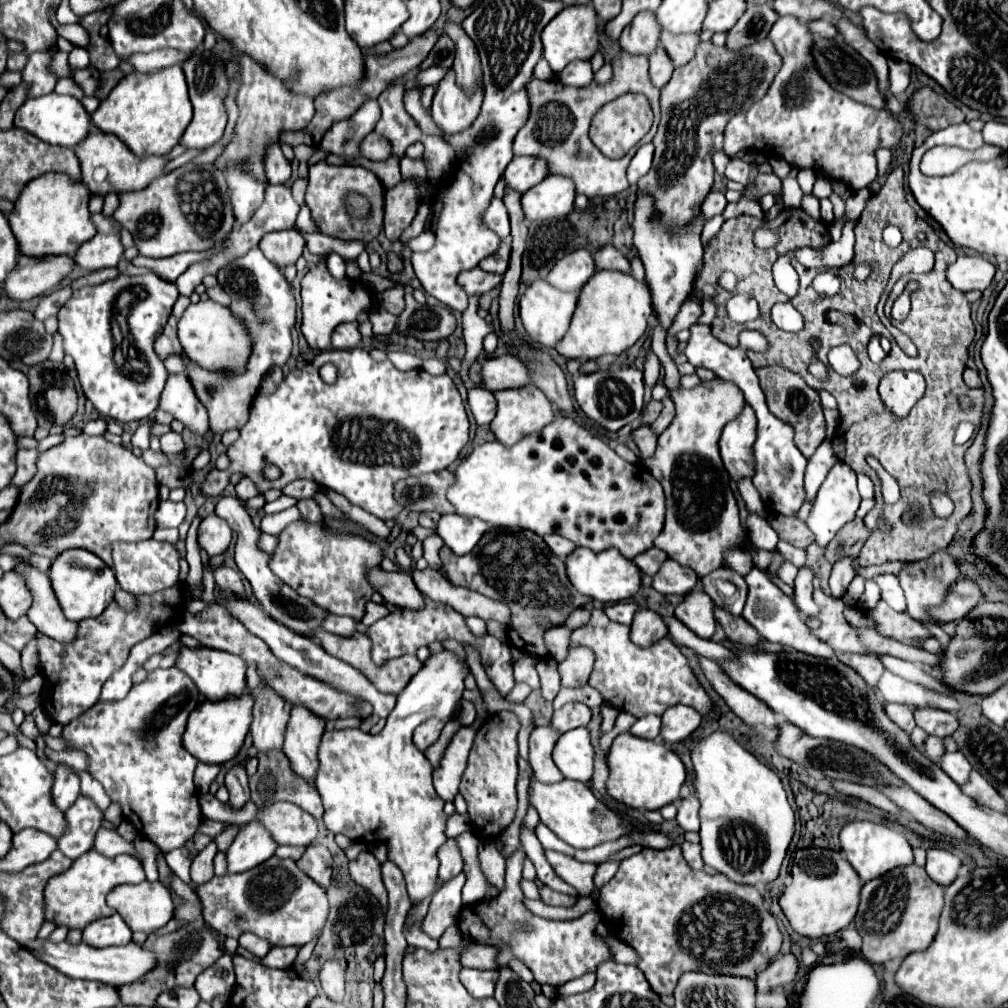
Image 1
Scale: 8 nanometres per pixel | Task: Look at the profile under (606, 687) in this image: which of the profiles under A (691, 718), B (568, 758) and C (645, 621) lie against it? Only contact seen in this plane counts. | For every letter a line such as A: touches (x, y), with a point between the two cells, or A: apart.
A: touches (682, 704)
B: apart
C: touches (638, 644)

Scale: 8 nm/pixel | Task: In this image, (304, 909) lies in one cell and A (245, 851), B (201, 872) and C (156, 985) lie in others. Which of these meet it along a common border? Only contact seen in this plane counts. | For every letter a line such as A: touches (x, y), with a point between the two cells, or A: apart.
A: touches (251, 868)
B: touches (207, 882)
C: touches (203, 915)

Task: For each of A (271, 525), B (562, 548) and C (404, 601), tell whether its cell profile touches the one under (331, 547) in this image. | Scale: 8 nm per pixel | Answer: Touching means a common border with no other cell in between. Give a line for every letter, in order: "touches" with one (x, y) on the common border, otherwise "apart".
A: touches (288, 524)
B: apart
C: touches (368, 578)

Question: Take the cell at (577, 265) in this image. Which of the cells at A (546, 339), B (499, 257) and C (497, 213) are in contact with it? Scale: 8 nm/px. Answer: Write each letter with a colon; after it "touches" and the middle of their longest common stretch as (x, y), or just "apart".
A: touches (559, 288)
B: apart
C: apart

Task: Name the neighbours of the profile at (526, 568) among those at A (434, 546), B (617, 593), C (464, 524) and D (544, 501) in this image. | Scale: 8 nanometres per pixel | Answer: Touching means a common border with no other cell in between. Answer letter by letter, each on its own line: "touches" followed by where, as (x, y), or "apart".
A: touches (441, 558)
B: touches (571, 583)
C: touches (470, 550)
D: touches (518, 528)

